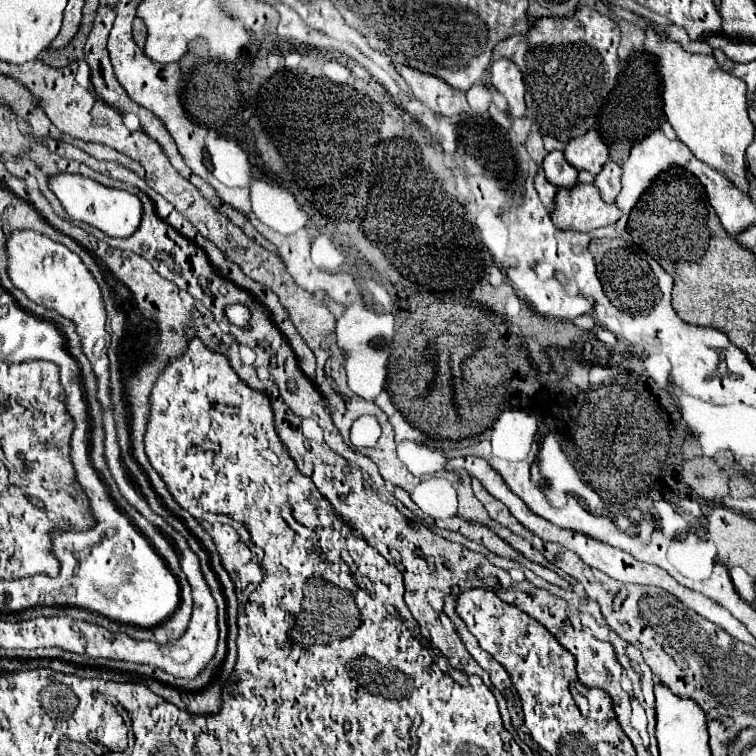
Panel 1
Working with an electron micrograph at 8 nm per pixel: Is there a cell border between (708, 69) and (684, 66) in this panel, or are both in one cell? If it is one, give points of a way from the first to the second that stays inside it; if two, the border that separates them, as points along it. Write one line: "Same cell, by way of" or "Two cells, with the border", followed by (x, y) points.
Same cell, by way of (696, 66)

